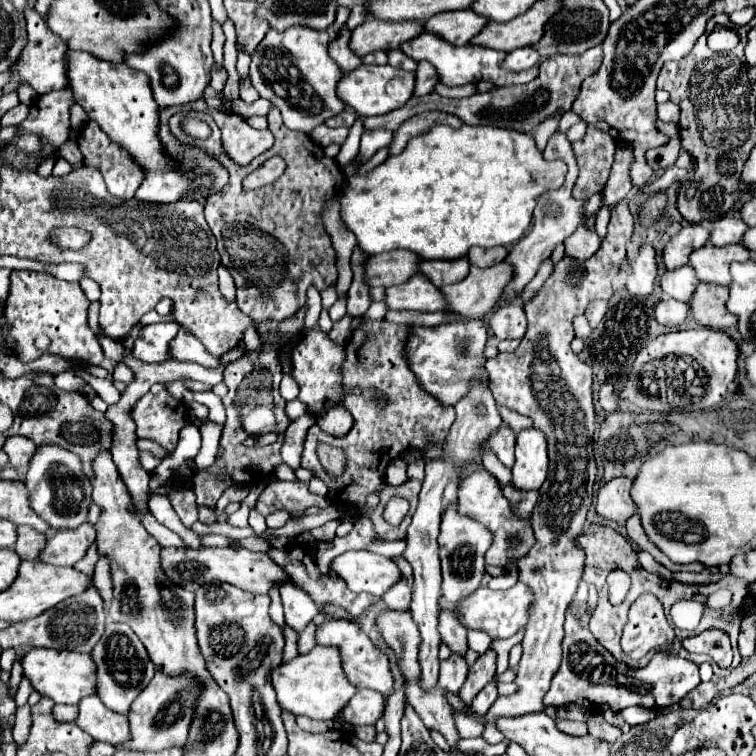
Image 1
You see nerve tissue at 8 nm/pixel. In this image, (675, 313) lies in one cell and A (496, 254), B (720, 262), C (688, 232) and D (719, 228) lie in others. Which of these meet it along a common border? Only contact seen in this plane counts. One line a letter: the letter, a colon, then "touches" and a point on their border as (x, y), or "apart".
A: apart
B: apart
C: apart
D: apart

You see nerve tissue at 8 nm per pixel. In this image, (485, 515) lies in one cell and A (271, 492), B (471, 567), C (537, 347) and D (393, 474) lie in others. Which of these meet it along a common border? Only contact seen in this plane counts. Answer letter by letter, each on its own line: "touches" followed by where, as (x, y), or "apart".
A: apart
B: touches (478, 522)
C: touches (534, 538)
D: apart

